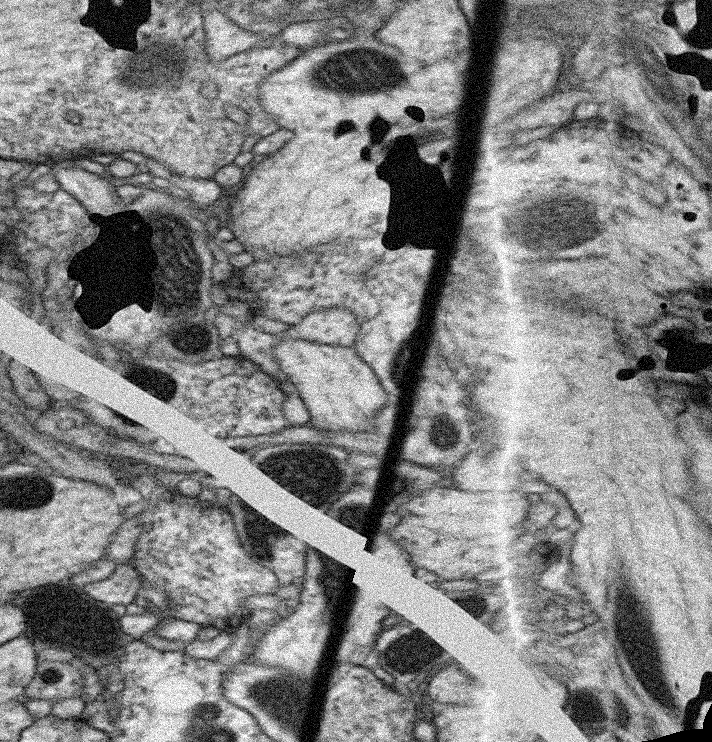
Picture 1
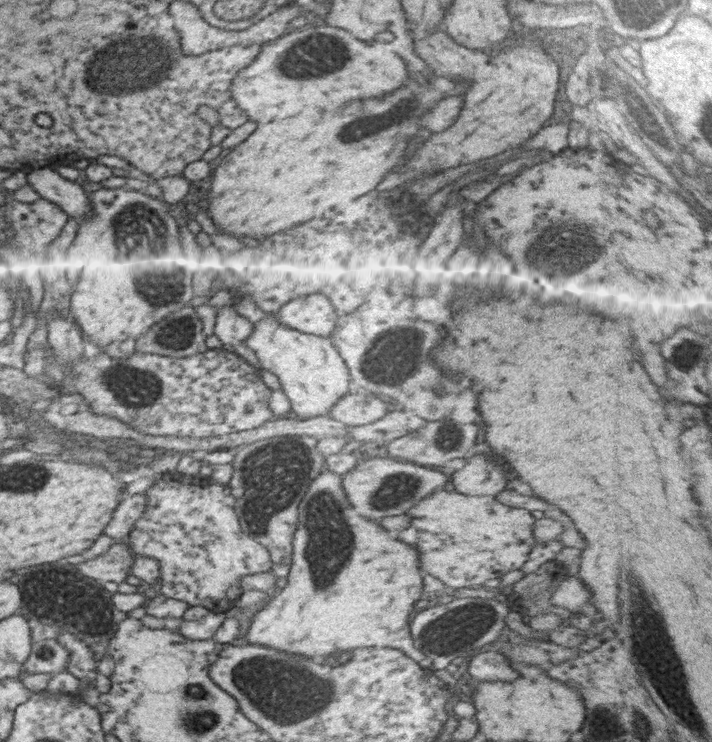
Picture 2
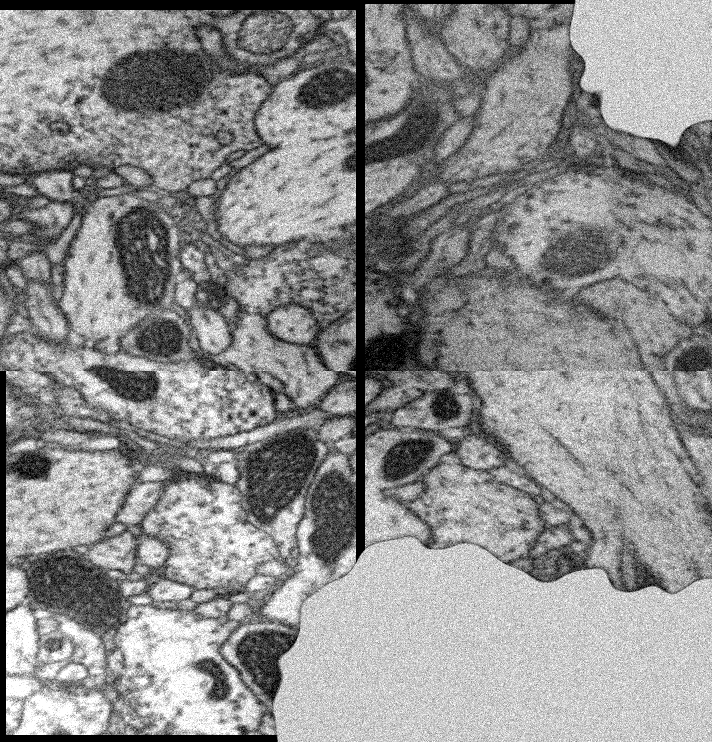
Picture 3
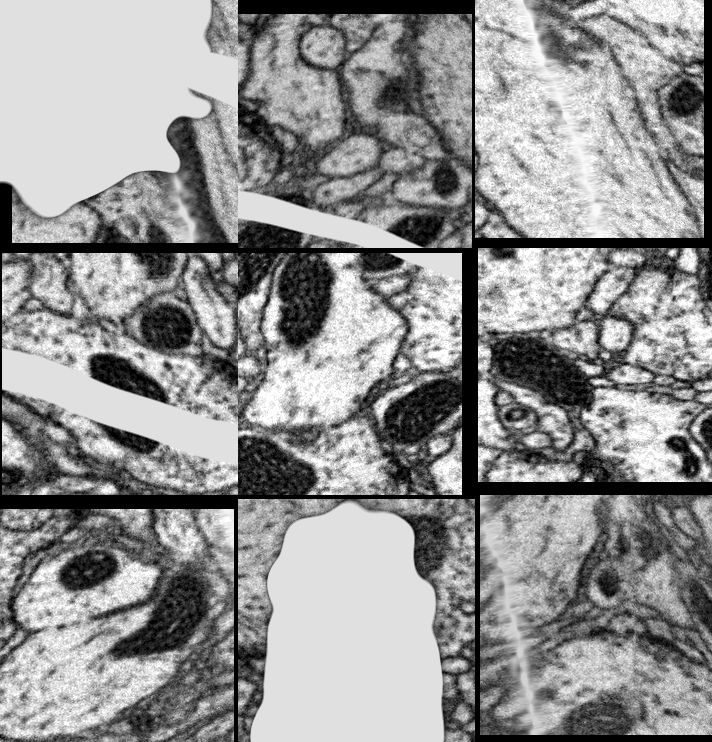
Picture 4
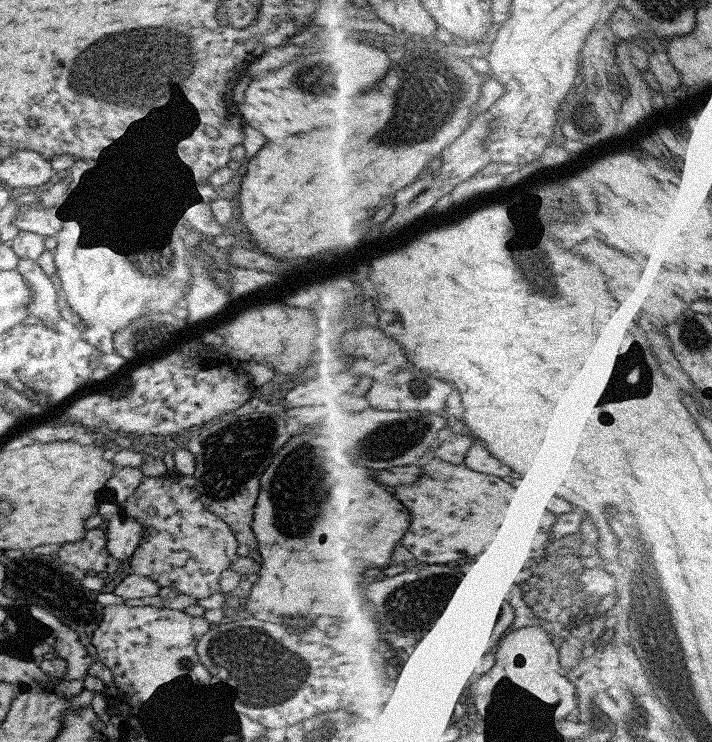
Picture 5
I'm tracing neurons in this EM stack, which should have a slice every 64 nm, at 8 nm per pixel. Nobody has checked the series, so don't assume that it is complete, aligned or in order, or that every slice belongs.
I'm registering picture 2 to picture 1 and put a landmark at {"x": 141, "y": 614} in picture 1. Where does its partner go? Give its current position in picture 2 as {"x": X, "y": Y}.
{"x": 133, "y": 591}

